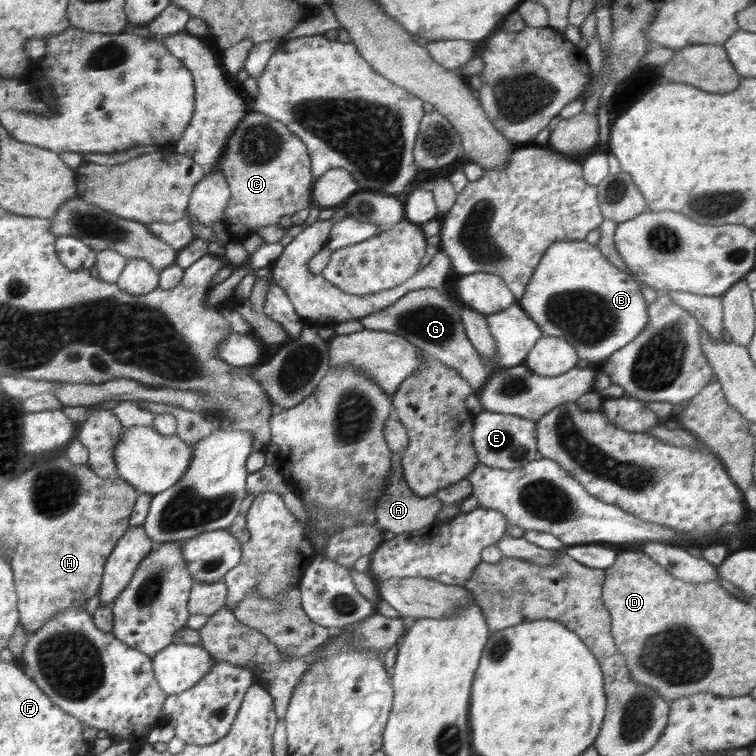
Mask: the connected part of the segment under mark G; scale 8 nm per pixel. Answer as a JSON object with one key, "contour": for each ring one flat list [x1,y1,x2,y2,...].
{"contour":[[422,288,404,294,394,304,359,321,364,329,391,332,404,337,417,349,456,370,470,383,472,393,478,394,493,372,492,368,486,368,478,351,468,340,460,313,462,305,458,300,453,300,439,288]]}

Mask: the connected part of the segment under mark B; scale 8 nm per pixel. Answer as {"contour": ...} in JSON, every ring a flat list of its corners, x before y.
{"contour":[[564,240,550,245,549,250,540,258,517,304,536,322,544,335,563,338,570,346,574,346,580,360,588,360,590,365,598,368,616,350,634,340,648,322,648,303,642,296,638,282,629,273,614,266,596,245,586,240]]}

